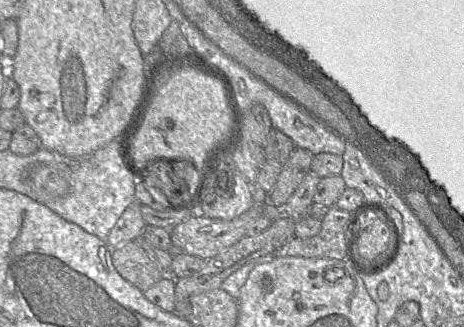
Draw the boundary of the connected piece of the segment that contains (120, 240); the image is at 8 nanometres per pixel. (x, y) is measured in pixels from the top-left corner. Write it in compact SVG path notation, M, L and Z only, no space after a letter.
M136 201L126 208L107 237L107 244L112 248L125 245L143 233L146 224L141 215L141 204Z

